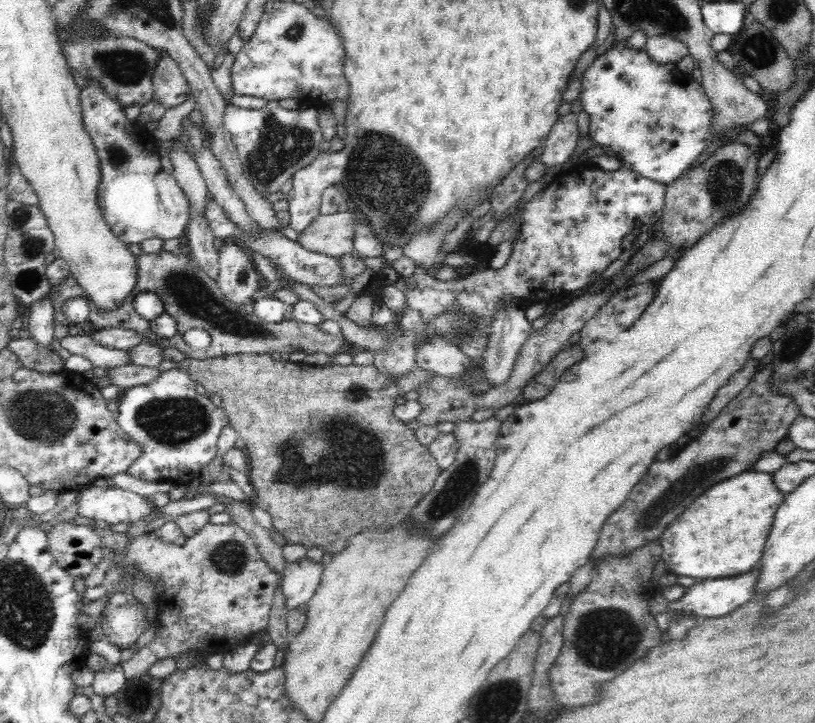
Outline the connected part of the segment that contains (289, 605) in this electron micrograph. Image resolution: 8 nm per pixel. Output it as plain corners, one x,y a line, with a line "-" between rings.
307,557
285,564
280,588
286,611
306,605
314,596
324,567
322,563
314,563

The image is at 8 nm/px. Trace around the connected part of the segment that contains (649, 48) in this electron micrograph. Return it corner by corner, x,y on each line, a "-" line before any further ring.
670,35
647,38
645,52
658,65
677,65
683,58
690,56
690,50
687,46

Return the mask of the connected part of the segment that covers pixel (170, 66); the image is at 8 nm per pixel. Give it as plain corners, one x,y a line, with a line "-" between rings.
160,51
159,60
152,72
153,98
166,108
180,106
191,90
184,78
178,64
168,55
168,52

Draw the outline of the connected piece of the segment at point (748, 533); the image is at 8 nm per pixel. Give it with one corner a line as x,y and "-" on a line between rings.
750,470
728,478
708,488
668,525
658,542
664,548
661,560
681,579
730,578
753,570
762,558
776,508
783,500
770,473

